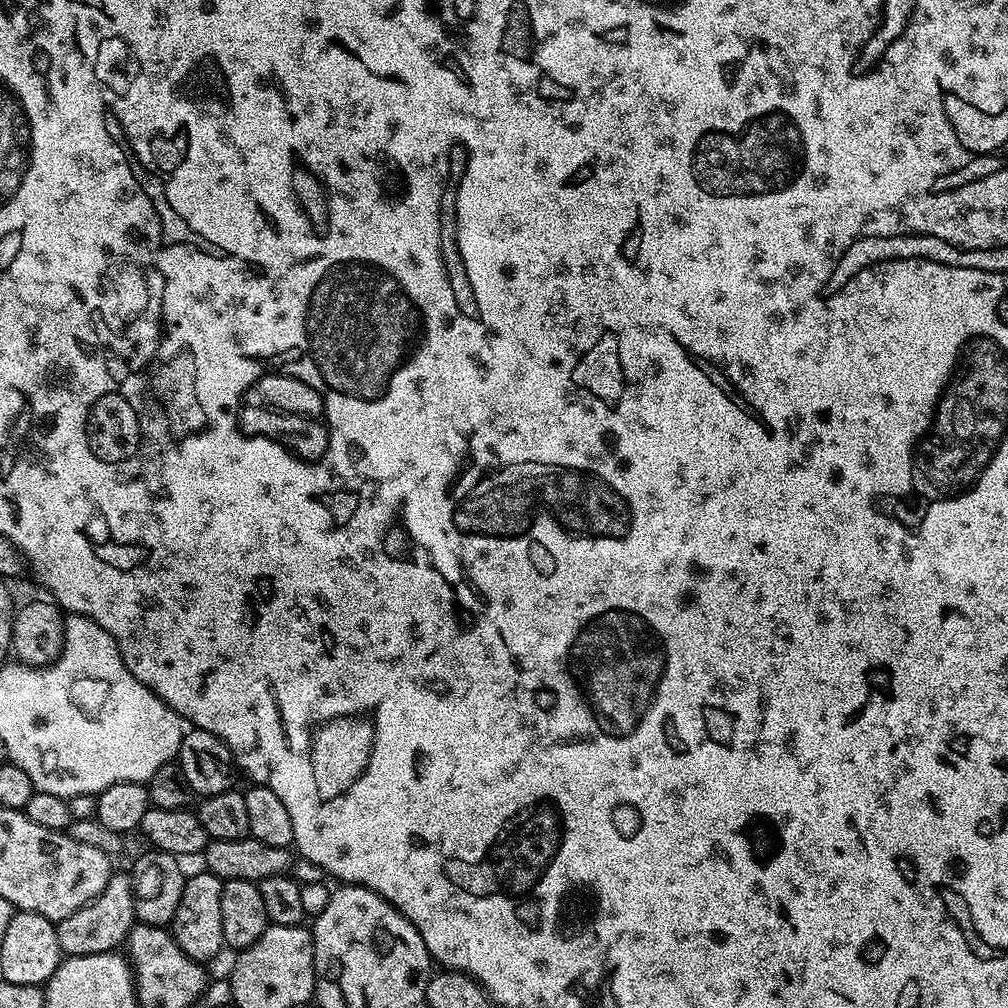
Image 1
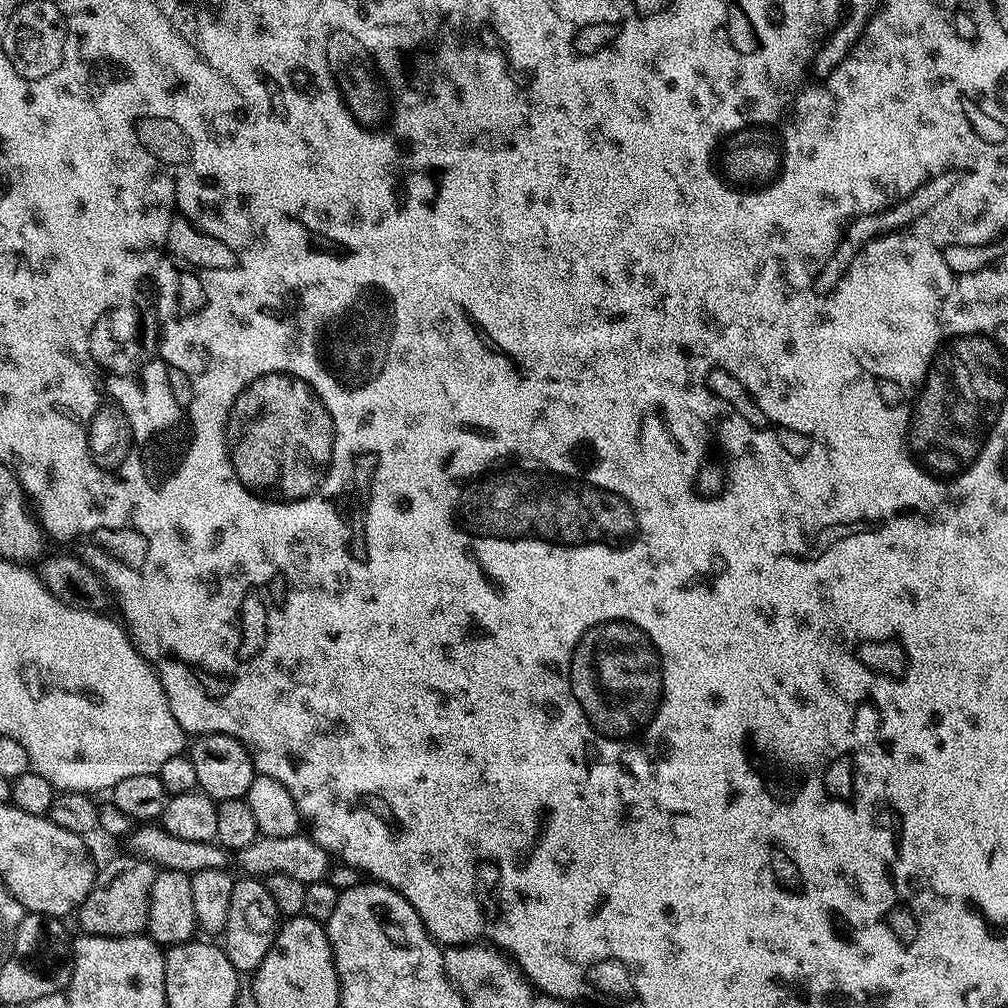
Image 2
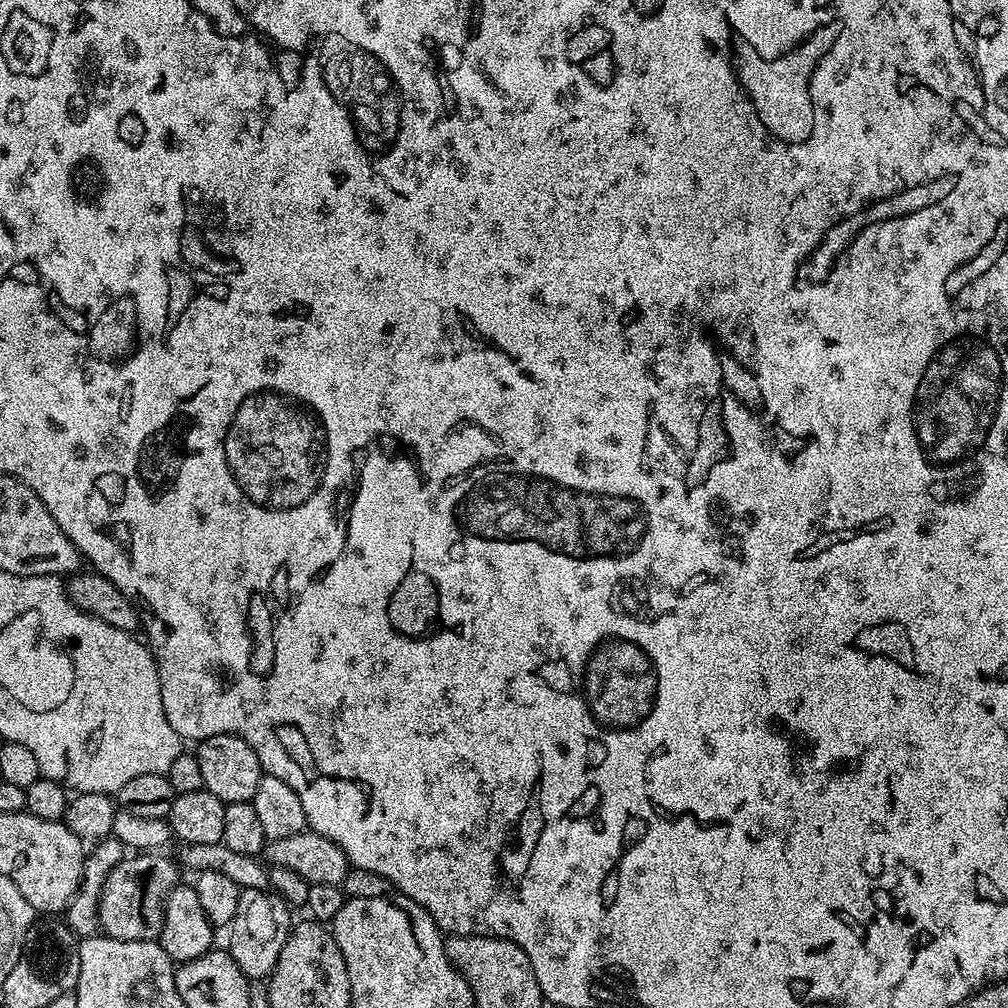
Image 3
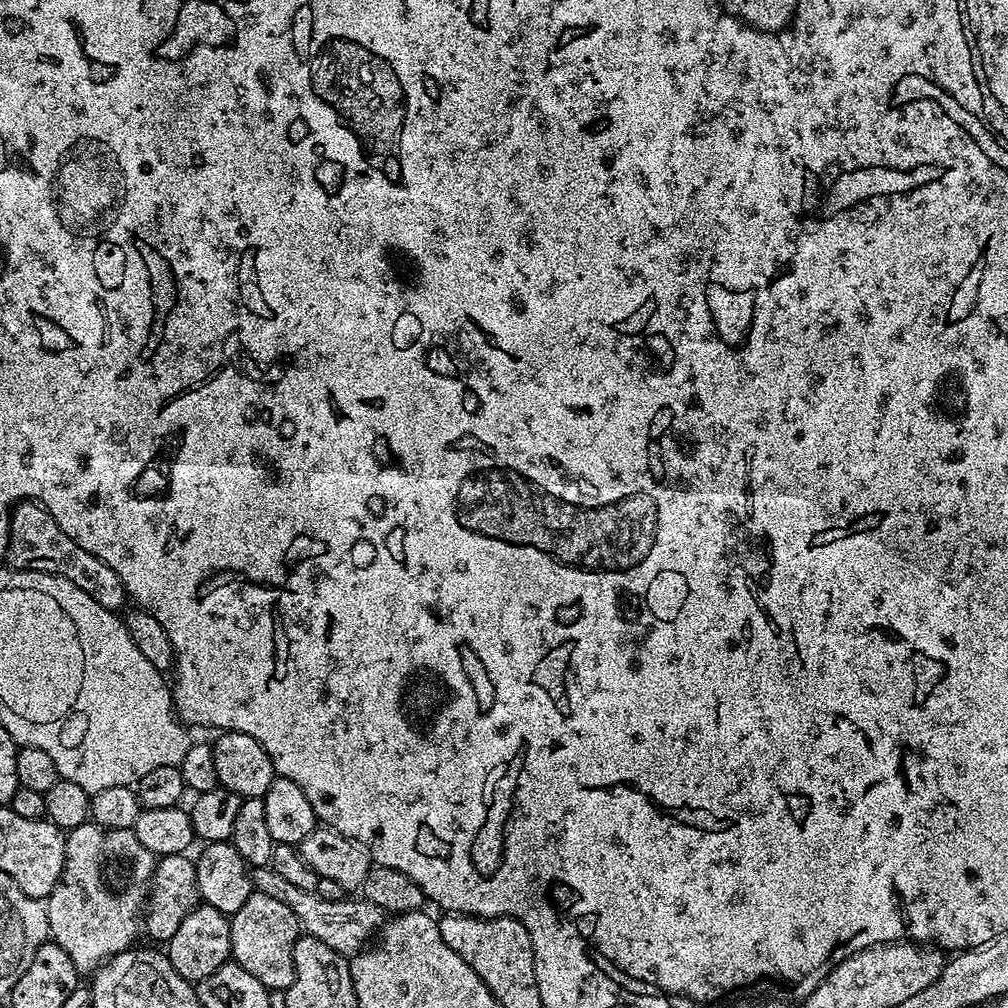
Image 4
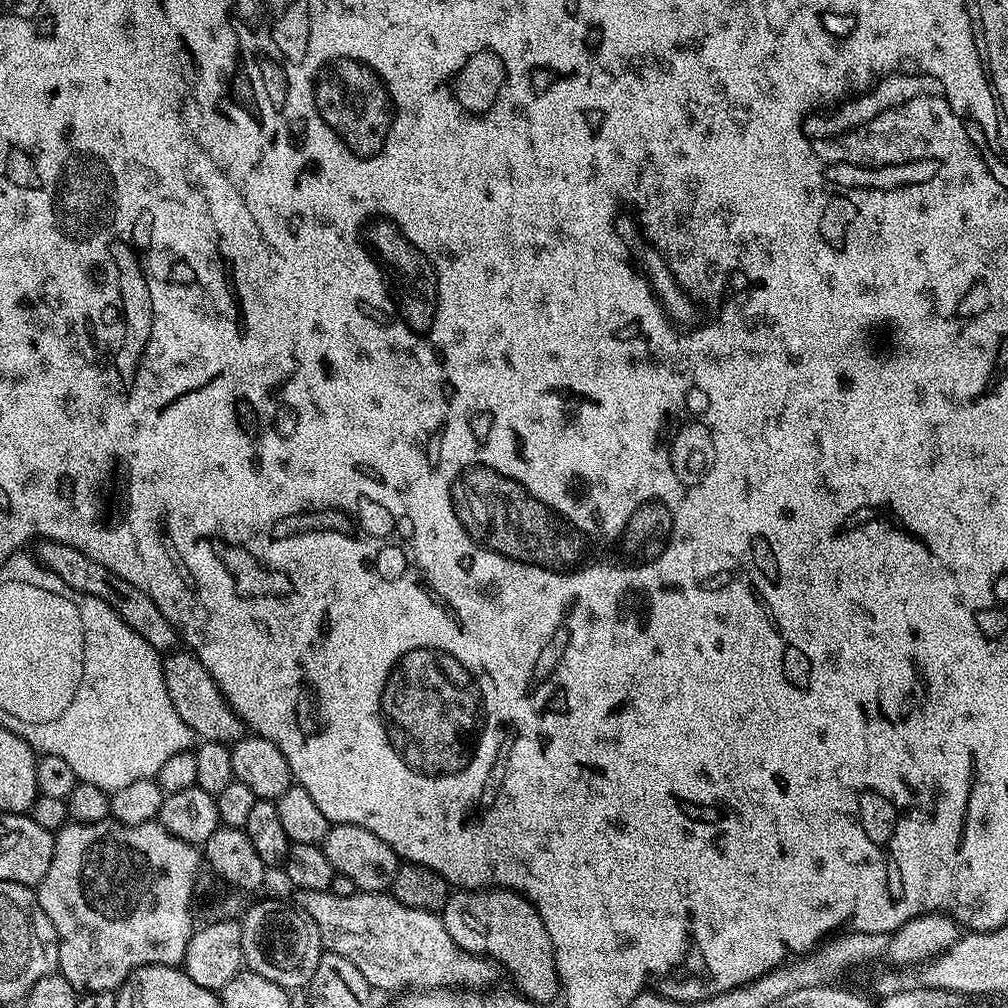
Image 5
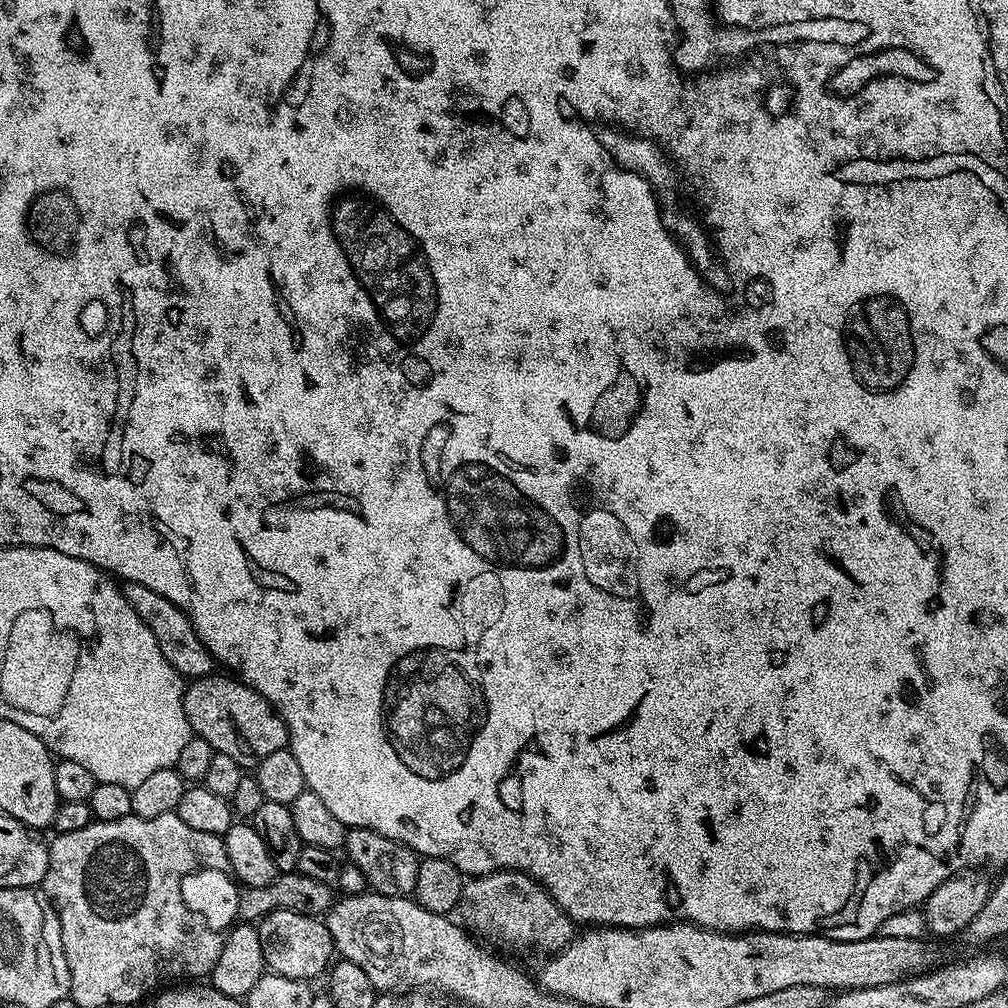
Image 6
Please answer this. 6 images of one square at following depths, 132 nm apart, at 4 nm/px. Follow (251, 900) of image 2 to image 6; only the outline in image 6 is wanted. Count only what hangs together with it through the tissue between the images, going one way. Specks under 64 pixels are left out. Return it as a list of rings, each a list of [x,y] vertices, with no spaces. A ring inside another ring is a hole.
[[[276,909],[262,917],[256,929],[258,942],[262,944],[264,967],[269,973],[307,981],[333,963],[333,942],[323,919],[295,913],[294,910]]]

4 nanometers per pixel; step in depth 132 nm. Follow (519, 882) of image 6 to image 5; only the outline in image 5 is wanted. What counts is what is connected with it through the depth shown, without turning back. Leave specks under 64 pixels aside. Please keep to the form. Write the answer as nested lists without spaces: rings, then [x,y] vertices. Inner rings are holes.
[[[497,887],[453,891],[444,907],[442,919],[457,946],[475,956],[495,961],[516,983],[515,991],[525,1000],[540,1006],[561,995],[550,934],[546,934],[546,926],[542,926],[538,910],[519,892]]]

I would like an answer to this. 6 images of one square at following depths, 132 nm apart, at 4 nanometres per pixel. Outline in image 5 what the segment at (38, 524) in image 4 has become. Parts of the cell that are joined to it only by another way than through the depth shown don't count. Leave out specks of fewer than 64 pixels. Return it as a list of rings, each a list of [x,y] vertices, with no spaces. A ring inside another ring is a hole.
[[[37,539],[34,547],[36,547],[35,559],[39,560],[43,568],[48,568],[54,574],[58,574],[58,578],[62,578],[62,582],[66,582],[66,586],[106,602],[123,618],[126,626],[130,626],[130,630],[134,630],[134,634],[142,634],[142,638],[146,638],[146,642],[150,642],[150,646],[157,652],[167,654],[177,647],[176,627],[168,621],[166,614],[162,614],[162,610],[158,610],[158,606],[154,606],[154,598],[150,598],[150,594],[146,594],[142,590],[138,590],[138,586],[133,586],[132,583],[118,578],[118,574],[106,570],[106,566],[86,558],[86,554],[74,550],[74,546],[57,540]]]

